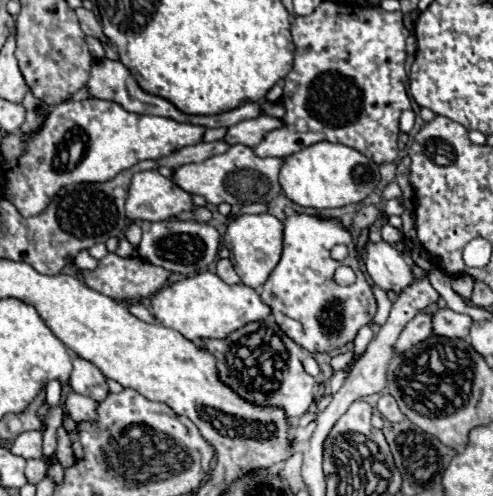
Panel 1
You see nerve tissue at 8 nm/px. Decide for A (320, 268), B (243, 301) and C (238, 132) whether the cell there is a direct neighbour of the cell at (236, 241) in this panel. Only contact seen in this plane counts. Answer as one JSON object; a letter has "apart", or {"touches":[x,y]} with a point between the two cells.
{"A":{"touches":[280,255]},"B":{"touches":[249,286]},"C":"apart"}

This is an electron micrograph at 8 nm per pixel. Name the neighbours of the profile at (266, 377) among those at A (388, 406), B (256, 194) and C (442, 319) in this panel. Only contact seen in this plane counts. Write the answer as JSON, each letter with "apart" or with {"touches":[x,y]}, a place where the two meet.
{"A":"apart","B":"apart","C":"apart"}

